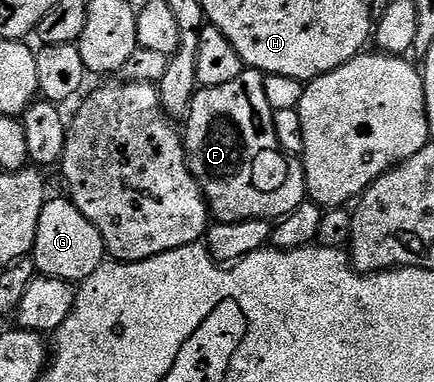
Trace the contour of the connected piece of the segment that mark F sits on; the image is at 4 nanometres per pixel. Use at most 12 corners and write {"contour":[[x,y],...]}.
{"contour":[[265,73],[200,88],[183,131],[213,221],[285,218],[308,196]]}

